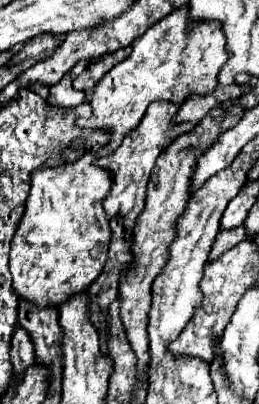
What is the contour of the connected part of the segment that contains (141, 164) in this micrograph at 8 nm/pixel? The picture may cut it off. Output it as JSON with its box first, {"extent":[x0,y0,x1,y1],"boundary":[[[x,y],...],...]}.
{"extent":[94,101,194,239],"boundary":[[[154,101],[152,105],[148,105],[146,115],[142,117],[140,125],[128,133],[128,137],[124,137],[124,141],[120,143],[120,147],[116,151],[112,151],[106,157],[100,157],[94,165],[108,169],[112,173],[112,189],[110,193],[104,197],[102,207],[108,219],[114,217],[122,217],[124,221],[124,233],[130,239],[132,237],[132,229],[134,229],[134,221],[136,217],[144,211],[144,197],[146,197],[146,185],[150,179],[150,173],[156,165],[158,155],[162,153],[164,147],[168,147],[176,135],[182,135],[186,131],[190,131],[194,127],[194,123],[172,123],[172,117],[178,113],[180,105],[170,103],[170,101]]]}

